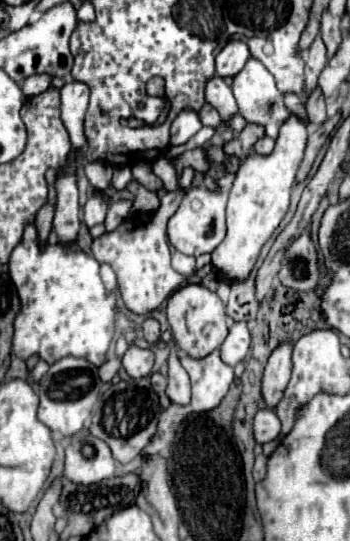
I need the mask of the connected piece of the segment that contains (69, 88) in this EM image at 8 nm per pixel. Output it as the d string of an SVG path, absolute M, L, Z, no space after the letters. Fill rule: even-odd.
M67 82L61 88L61 120L69 132L73 150L83 150L87 144L83 118L89 104L89 88L83 82Z

